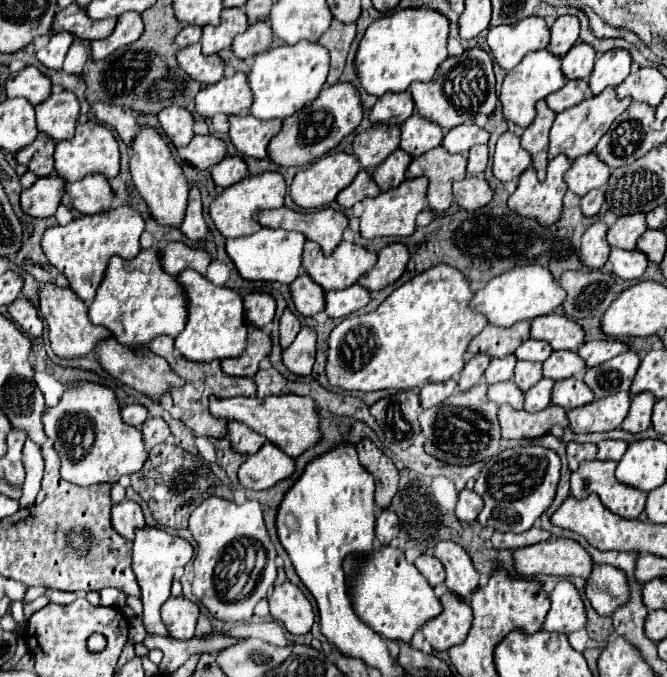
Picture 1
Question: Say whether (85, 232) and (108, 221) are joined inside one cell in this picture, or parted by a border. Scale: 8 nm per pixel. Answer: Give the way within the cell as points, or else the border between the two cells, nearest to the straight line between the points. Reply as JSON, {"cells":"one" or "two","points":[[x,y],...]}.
{"cells":"one","points":[[105,225]]}

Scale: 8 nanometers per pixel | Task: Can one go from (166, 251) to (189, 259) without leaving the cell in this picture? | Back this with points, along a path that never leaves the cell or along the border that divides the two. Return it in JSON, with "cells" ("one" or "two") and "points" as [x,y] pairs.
{"cells":"one","points":[[178,253]]}

